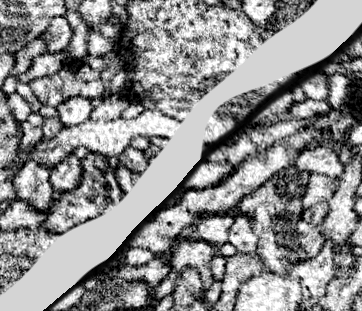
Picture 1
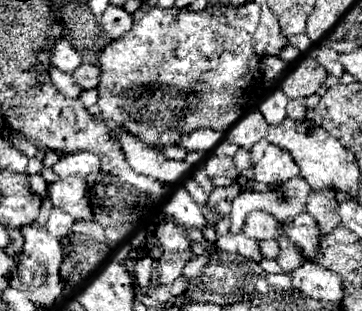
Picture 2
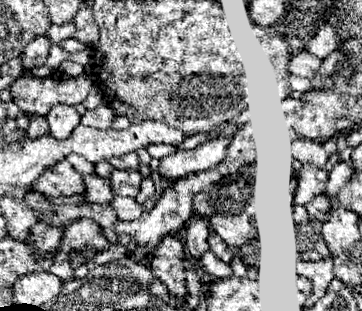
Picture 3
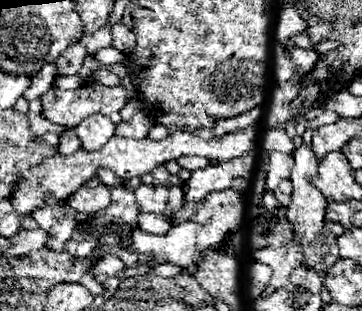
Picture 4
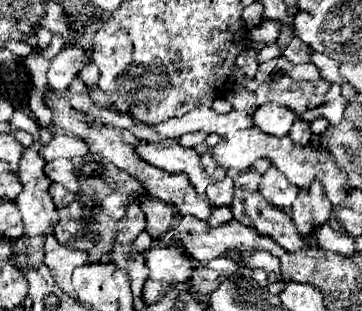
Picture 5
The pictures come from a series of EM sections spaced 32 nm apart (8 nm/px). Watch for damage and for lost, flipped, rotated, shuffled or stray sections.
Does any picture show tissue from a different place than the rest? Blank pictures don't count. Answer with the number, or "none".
none

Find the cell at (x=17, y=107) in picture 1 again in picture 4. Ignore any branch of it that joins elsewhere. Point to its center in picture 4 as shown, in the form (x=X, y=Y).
(x=39, y=125)

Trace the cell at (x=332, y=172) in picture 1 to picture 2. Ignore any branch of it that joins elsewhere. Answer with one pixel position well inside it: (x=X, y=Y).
(x=78, y=166)

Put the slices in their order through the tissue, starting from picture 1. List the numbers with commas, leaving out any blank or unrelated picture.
1, 5, 4, 3, 2

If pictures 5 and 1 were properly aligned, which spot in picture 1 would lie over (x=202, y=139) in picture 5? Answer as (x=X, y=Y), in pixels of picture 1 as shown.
(x=154, y=144)

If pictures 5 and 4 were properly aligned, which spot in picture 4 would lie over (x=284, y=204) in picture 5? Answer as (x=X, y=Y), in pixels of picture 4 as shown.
(x=83, y=211)

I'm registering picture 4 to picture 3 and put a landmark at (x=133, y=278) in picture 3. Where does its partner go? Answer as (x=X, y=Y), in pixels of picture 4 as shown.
(x=168, y=291)

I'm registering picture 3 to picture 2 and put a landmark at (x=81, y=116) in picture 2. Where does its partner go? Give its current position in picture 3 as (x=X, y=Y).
(x=306, y=104)

